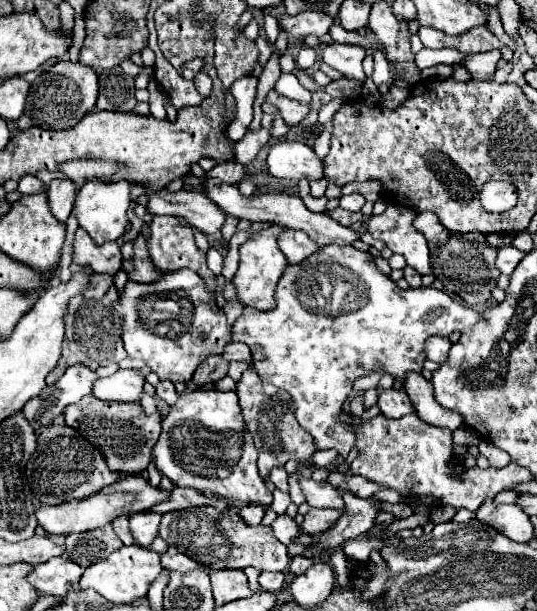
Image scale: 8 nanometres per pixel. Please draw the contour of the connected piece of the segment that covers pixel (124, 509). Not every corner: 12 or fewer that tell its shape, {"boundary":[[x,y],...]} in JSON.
{"boundary":[[122,476],[84,500],[42,504],[48,534],[88,532],[146,512],[170,492]]}

